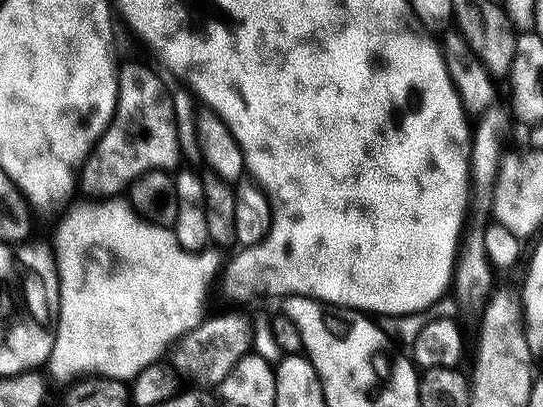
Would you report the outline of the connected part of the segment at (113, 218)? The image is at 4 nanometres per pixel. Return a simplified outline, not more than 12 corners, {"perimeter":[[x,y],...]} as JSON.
{"perimeter":[[125,198],[58,227],[58,383],[132,381],[202,319],[219,252]]}

